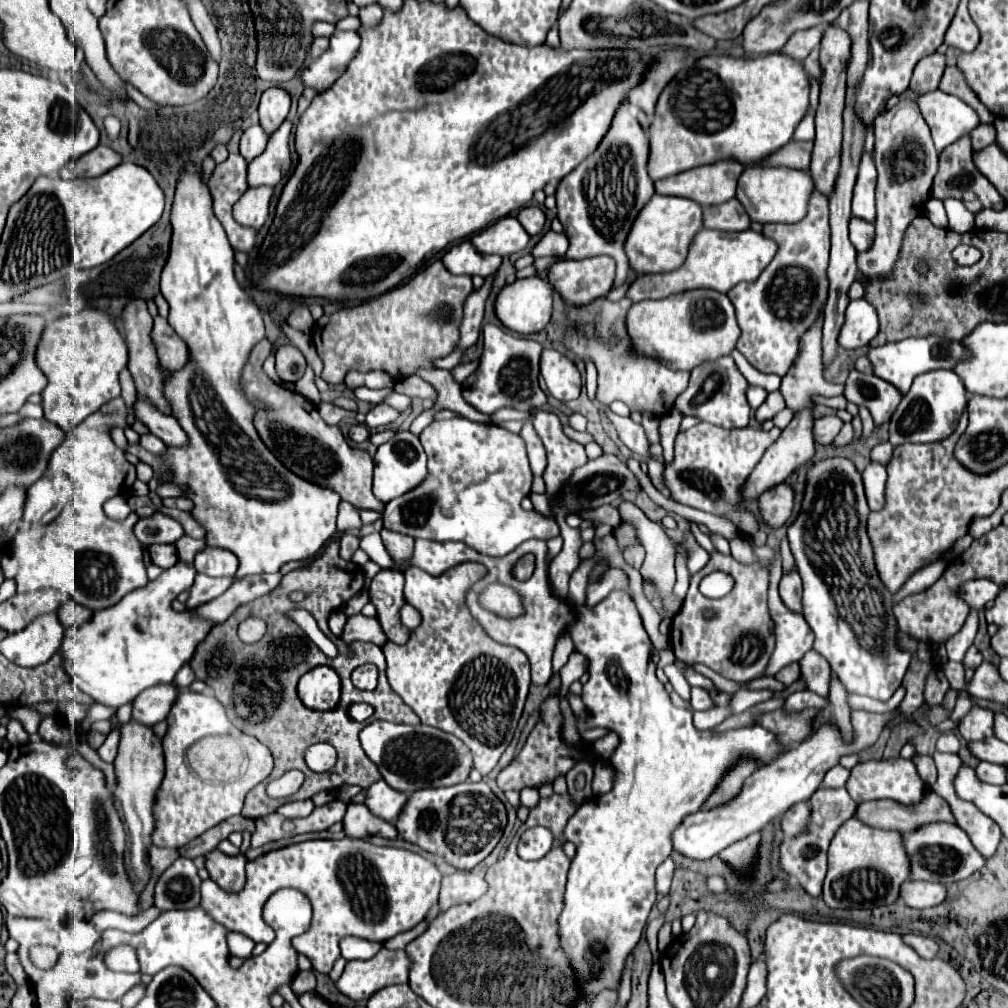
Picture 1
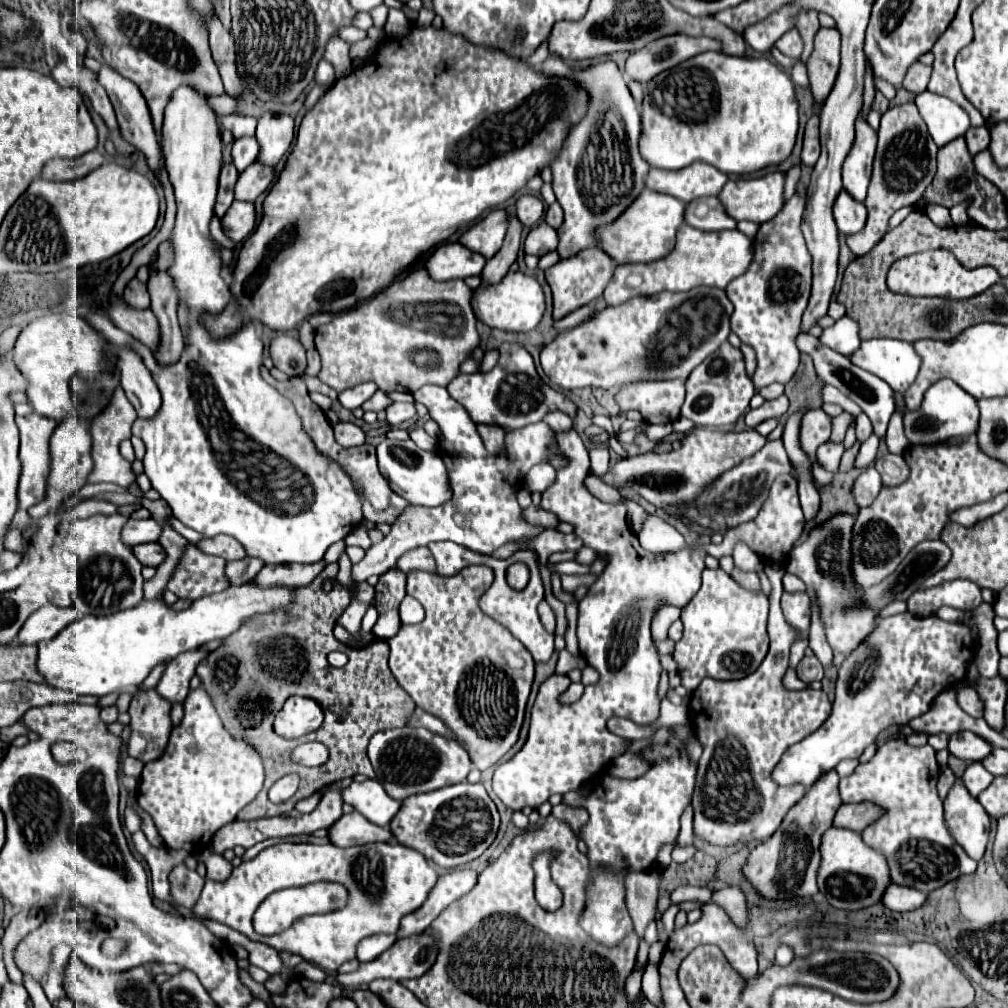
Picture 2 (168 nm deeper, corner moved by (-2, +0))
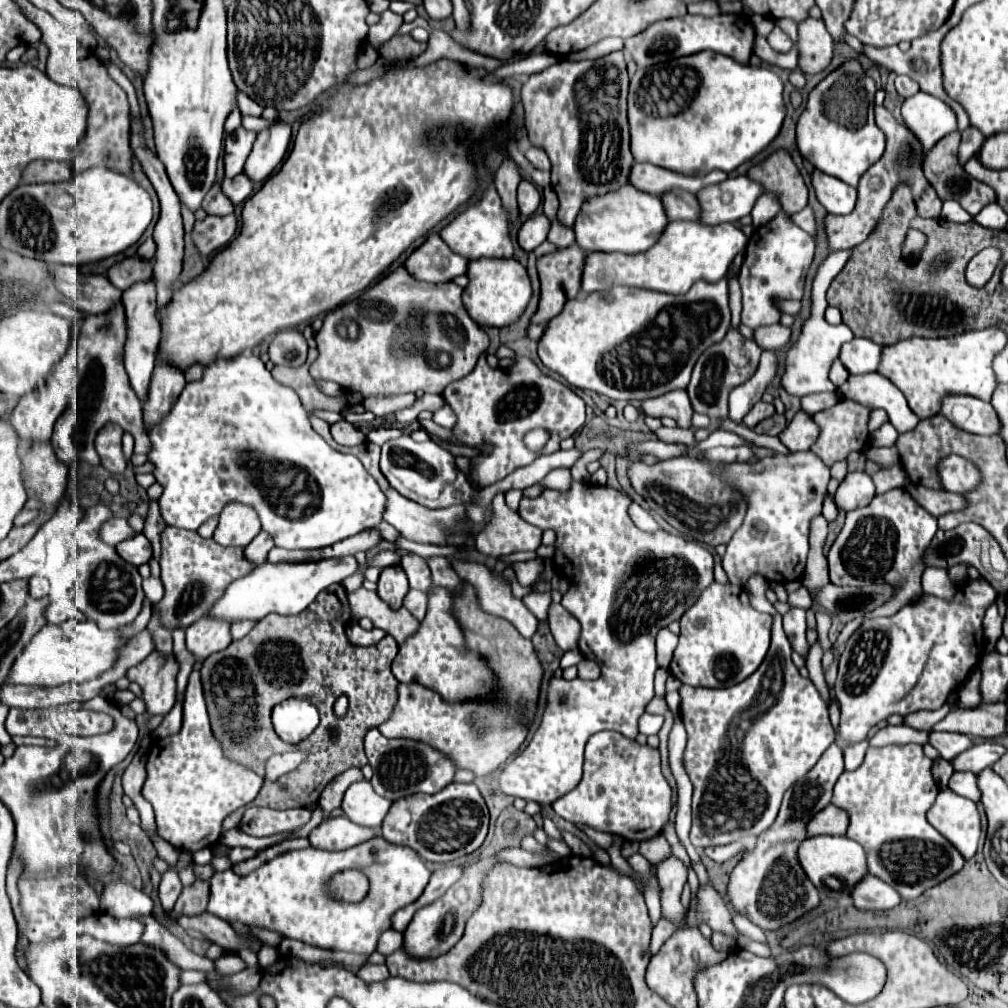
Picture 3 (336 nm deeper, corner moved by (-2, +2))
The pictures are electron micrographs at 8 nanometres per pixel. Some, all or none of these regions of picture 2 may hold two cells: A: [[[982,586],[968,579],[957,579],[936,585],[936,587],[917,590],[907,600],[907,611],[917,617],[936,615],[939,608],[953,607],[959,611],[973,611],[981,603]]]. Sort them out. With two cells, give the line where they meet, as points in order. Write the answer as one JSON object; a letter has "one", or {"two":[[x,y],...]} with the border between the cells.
{"A":"one"}

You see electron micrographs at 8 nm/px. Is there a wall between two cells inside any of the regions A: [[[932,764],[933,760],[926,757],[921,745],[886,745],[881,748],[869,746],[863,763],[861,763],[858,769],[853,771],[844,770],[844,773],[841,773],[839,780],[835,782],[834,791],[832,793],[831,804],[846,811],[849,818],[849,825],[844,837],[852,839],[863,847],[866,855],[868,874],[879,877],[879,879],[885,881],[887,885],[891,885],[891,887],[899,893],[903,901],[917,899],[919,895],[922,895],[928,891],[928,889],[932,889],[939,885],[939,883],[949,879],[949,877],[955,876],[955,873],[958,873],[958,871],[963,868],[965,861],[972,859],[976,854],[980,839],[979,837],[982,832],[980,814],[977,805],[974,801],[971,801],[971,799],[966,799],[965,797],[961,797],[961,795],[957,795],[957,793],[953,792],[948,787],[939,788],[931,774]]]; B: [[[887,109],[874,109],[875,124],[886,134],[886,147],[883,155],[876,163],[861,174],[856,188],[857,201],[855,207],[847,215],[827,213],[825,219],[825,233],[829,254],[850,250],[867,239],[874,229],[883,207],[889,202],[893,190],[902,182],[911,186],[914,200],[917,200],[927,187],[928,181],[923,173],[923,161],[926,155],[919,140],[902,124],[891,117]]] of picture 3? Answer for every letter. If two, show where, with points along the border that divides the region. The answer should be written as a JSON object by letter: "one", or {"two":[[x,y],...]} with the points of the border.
{"A":{"two":[[940,788],[934,801],[926,810],[926,820],[965,860]]},"B":"one"}

